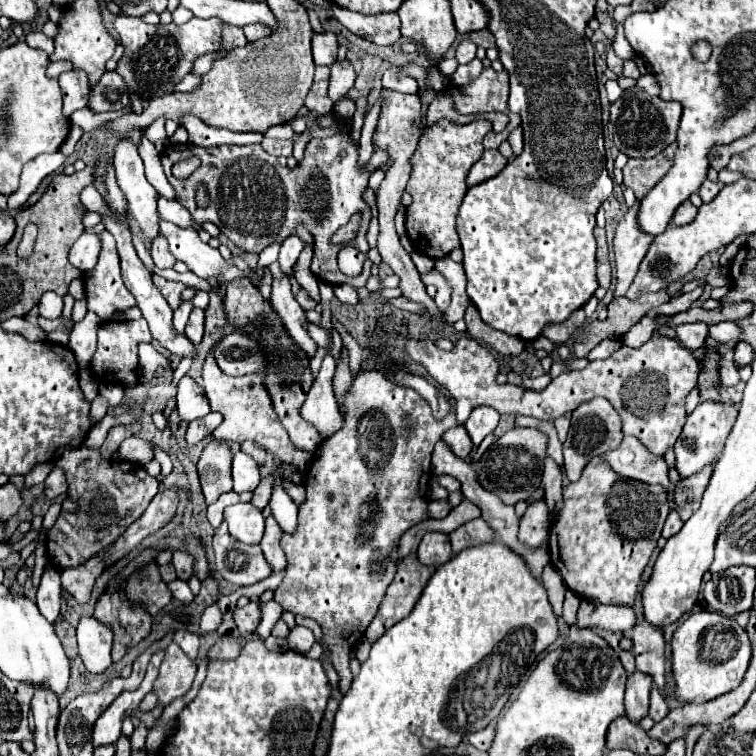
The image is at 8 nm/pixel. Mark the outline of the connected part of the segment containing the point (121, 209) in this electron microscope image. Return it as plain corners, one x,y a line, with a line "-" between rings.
113,169
107,173
105,185
107,185
107,199
109,199
109,203
111,203
111,209
125,217
125,215
127,215
127,203
125,203
125,197
123,197
121,189
119,189
117,183
115,183
115,171
113,171

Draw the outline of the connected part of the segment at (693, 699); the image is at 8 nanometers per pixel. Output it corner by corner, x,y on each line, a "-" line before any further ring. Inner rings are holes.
699,611
691,613
671,637
671,669
675,697
681,703
707,703
739,687
751,659
751,643
733,617

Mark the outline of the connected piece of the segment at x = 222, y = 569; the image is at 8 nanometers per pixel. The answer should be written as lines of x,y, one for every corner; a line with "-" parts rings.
223,521
213,535
215,551
215,573
233,585
253,585
271,575
259,545
243,545
229,535
227,523

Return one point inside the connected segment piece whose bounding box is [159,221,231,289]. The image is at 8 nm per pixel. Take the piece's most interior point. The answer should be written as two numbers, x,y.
205,261

